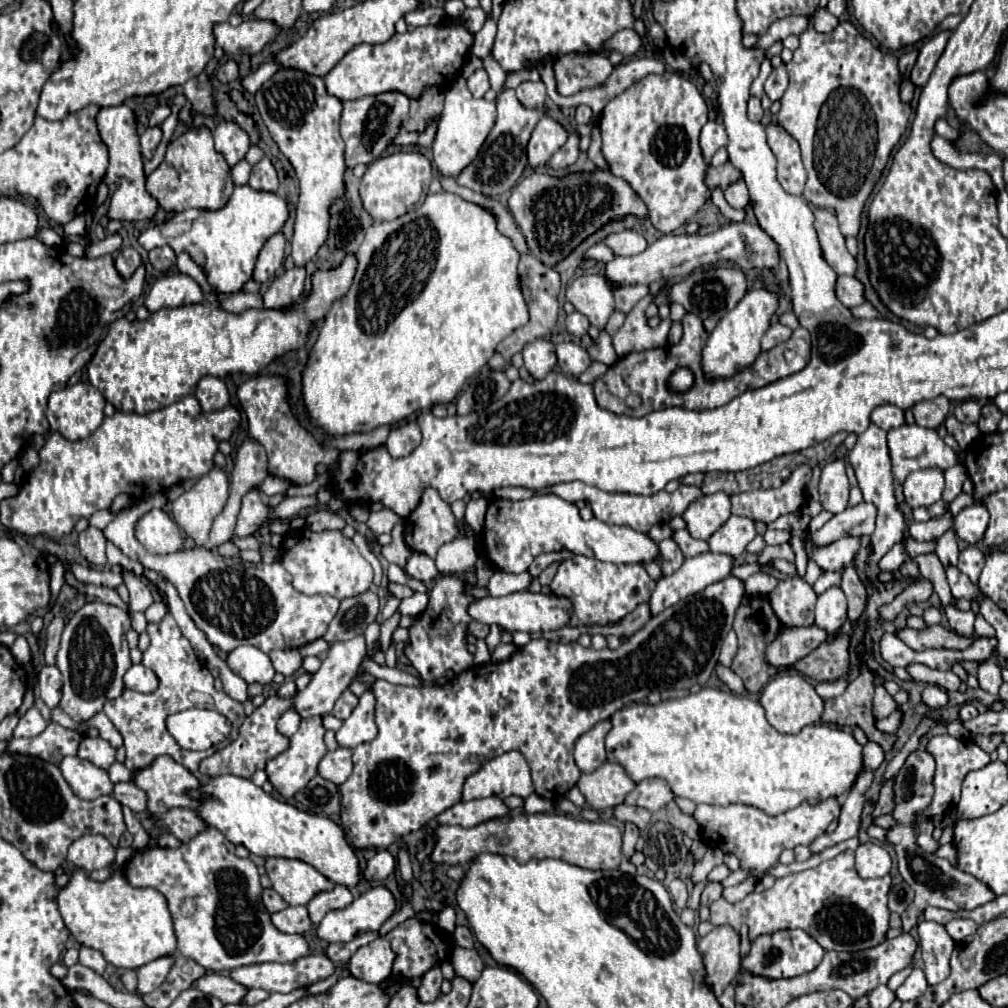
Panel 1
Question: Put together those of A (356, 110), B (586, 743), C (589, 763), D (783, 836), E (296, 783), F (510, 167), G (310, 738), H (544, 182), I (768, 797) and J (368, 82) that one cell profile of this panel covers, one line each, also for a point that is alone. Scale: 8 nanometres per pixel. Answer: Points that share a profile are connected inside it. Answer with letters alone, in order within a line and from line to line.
A
B C
D
E G
F
H
I
J

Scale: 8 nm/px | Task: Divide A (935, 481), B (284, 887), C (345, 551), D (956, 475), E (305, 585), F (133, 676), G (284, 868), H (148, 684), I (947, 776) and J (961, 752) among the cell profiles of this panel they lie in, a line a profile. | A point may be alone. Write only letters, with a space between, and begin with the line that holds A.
A
B G
C E
D
F H
I J

